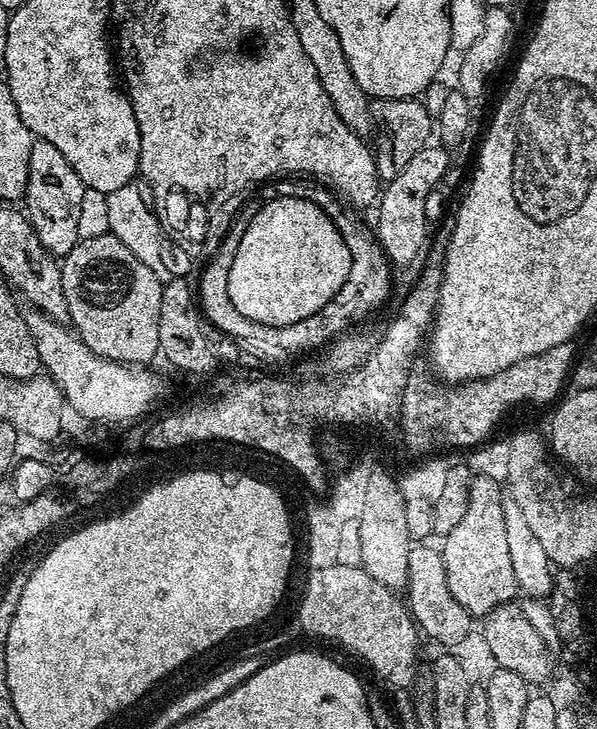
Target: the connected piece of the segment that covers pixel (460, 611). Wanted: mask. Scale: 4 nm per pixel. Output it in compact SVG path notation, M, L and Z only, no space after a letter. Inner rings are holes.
M420 542L409 550L406 607L412 613L417 629L425 637L428 635L436 644L460 644L471 634L474 617L459 604L454 594L450 594L443 551L432 546L431 543Z

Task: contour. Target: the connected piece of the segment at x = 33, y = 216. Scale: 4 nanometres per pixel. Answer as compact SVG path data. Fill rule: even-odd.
M36 138L32 141L29 158L29 178L22 197L22 208L26 213L38 242L51 256L63 258L80 243L78 238L78 214L80 213L84 183L80 175L62 158L62 150L50 146L50 142Z

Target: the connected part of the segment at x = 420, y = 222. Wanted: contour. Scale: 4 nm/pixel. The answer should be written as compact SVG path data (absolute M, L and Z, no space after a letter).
M429 146L418 150L410 163L402 169L398 178L387 181L378 197L378 209L374 231L392 268L392 282L397 293L407 293L423 272L430 243L428 232L428 195L440 184L448 172L449 149Z

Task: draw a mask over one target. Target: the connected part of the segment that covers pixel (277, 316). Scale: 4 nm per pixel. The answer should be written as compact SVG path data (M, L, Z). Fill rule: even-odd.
M303 195L300 196L280 196L277 200L266 201L249 218L248 225L246 223L243 225L238 242L238 254L234 254L234 262L230 266L230 286L228 287L230 302L234 302L234 306L238 306L240 313L246 314L246 318L250 318L254 322L262 322L266 326L290 326L294 322L302 322L302 318L310 318L310 314L318 314L318 310L322 310L322 306L326 306L326 302L330 302L330 298L334 298L334 294L338 294L338 290L342 290L342 286L350 274L350 262L352 261L350 250L346 248L346 242L337 230L335 222L313 200L307 199Z

